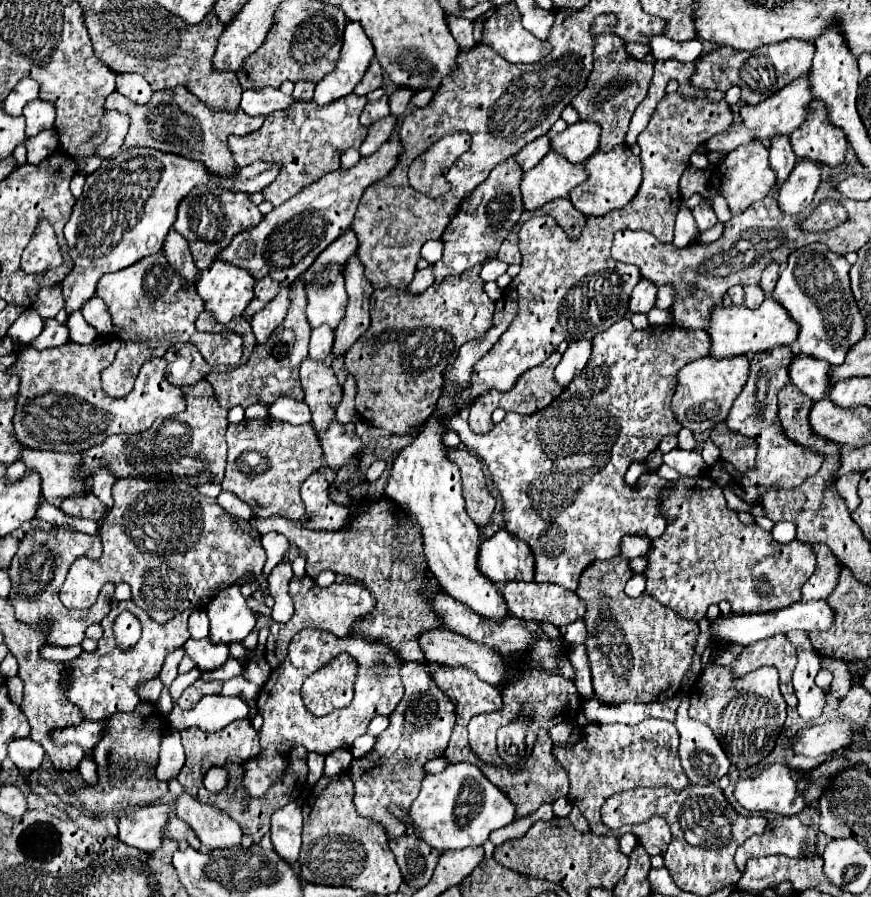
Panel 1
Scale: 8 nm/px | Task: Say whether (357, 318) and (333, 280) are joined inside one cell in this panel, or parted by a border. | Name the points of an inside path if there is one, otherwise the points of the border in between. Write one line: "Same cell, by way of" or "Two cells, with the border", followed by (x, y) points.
Two cells, with the border (334, 329), (344, 319), (348, 303), (343, 275), (344, 266), (356, 254)

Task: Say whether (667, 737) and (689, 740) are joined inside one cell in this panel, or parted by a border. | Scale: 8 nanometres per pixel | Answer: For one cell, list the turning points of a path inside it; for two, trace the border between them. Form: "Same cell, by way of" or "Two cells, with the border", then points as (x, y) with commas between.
Two cells, with the border (673, 722), (674, 726), (676, 726), (677, 731), (679, 732), (678, 754), (681, 760), (682, 768), (684, 769), (685, 775), (688, 777), (689, 783)

